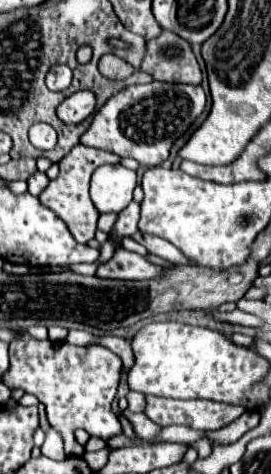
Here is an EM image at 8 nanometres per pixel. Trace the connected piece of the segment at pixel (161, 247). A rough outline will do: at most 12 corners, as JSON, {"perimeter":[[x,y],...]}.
{"perimeter":[[136,232],[130,236],[150,254],[174,264],[192,264],[170,242]]}

